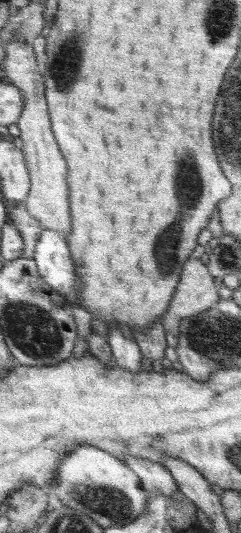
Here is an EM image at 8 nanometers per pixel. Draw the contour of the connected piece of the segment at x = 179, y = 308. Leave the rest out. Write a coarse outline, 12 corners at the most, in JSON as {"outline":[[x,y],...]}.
{"outline":[[189,259],[173,310],[160,318],[179,337],[183,318],[215,307],[220,282]]}

